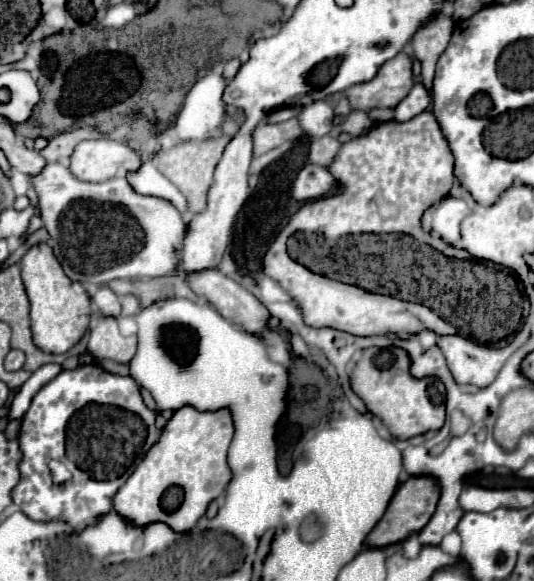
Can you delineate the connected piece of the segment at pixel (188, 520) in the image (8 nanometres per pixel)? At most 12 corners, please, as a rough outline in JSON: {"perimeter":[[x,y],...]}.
{"perimeter":[[181,407],[115,495],[191,531],[231,481],[227,409]]}

